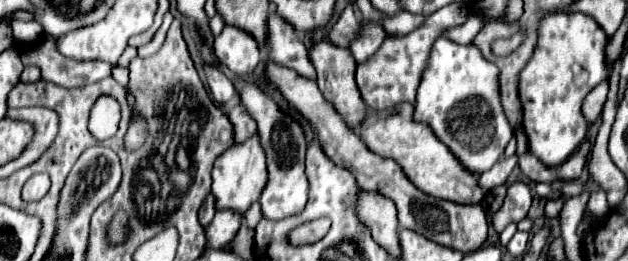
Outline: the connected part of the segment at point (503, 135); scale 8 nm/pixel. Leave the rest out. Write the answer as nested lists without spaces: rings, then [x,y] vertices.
[[[450,41],[450,44],[443,44],[442,49],[442,44],[434,44],[417,89],[413,121],[427,123],[437,139],[445,143],[473,175],[489,171],[501,159],[505,145],[513,137],[513,129],[499,103],[497,73],[497,67],[485,61],[481,51],[473,45],[461,47]]]

